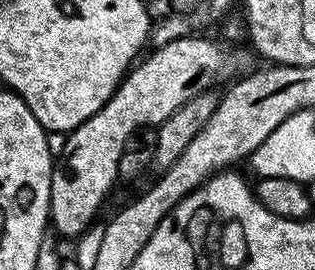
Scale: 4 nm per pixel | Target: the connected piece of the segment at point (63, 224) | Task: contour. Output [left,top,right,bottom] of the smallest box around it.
[49,34,251,236]

